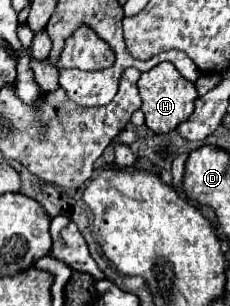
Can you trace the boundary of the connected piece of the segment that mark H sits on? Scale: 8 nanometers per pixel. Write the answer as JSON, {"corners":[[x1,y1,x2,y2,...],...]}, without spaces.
{"corners":[[159,63,157,67,149,69,139,79,139,95,143,99,141,111,145,113,145,125,155,133,169,133,173,131,183,119,187,119,193,113,193,103,197,97,195,85,189,83,179,75,179,71,173,67,173,63]]}

